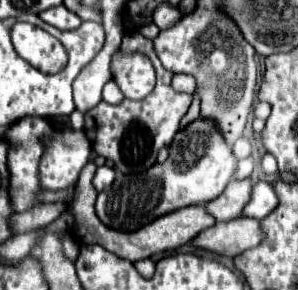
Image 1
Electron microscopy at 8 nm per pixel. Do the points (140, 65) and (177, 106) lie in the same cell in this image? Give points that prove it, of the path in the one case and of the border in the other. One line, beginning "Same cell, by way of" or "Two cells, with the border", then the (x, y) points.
Two cells, with the border (119, 48), (125, 53), (146, 54), (153, 63), (155, 78), (157, 78), (154, 90), (145, 99), (131, 100), (125, 98)

